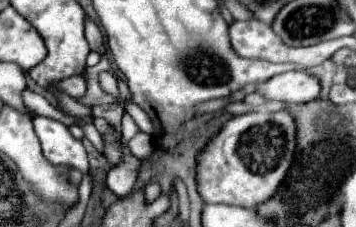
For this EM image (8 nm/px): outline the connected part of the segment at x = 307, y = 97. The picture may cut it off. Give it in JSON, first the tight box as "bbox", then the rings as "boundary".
{"bbox":[256,71,320,103],"boundary":[[[288,71],[276,75],[256,89],[266,101],[282,101],[282,103],[308,103],[318,97],[320,83],[316,77],[304,71]]]}

